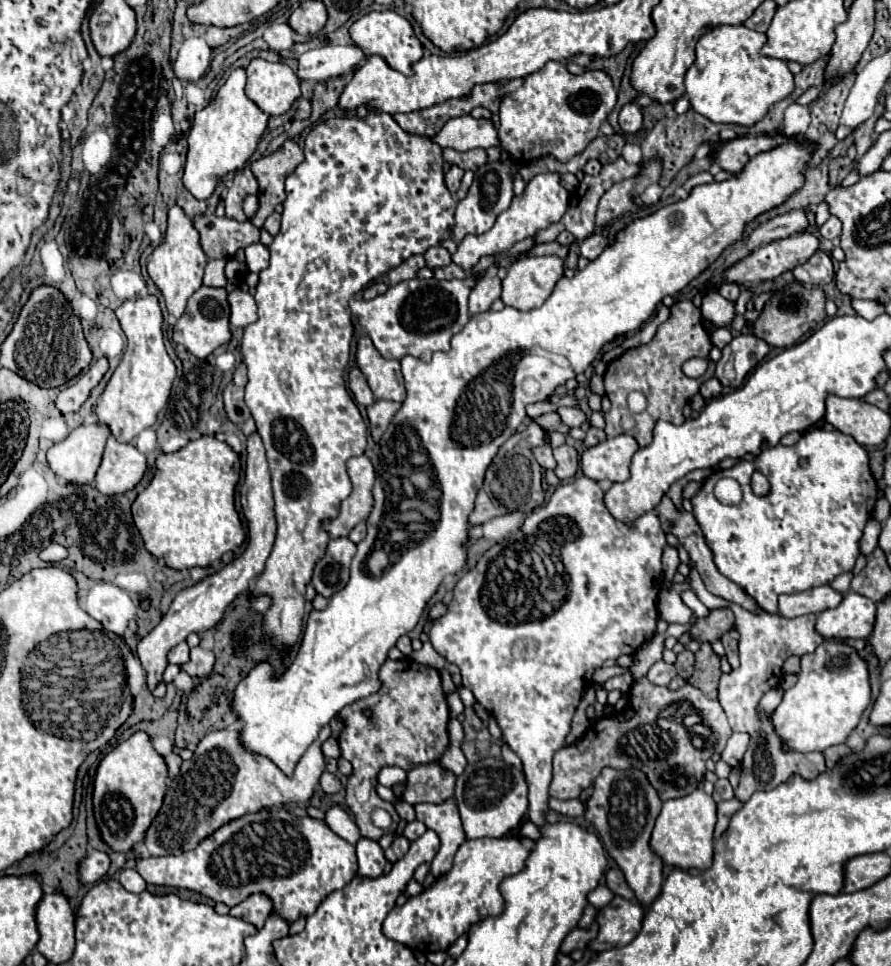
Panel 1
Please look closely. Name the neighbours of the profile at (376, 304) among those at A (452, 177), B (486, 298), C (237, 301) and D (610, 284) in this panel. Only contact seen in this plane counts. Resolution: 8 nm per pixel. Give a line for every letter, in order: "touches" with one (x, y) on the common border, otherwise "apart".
A: apart
B: touches (468, 296)
C: apart
D: touches (437, 350)

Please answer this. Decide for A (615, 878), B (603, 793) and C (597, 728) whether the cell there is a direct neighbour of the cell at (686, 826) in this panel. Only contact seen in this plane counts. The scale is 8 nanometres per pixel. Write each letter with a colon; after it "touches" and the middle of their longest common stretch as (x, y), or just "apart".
A: apart
B: touches (651, 836)
C: touches (682, 796)

